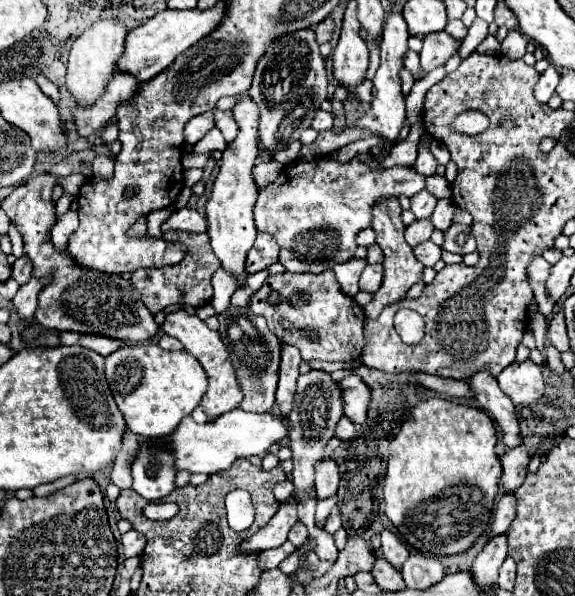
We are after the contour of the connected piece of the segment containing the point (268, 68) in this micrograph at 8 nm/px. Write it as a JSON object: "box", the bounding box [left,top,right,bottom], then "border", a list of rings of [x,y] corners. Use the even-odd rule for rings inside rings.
{"box":[248,29,326,157],"border":[[[312,29],[296,31],[274,41],[266,55],[258,61],[248,95],[260,111],[260,149],[274,157],[280,149],[300,139],[300,133],[310,127],[312,115],[326,99],[326,65],[314,39]]]}

